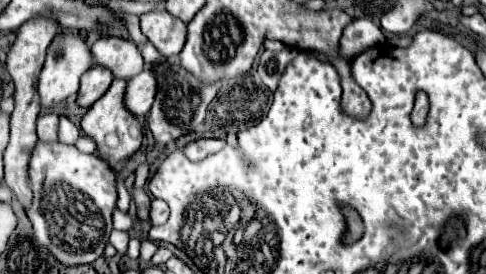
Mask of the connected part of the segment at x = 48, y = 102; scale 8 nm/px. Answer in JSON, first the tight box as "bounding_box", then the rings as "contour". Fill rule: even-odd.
{"bounding_box":[39,33,93,109],"contour":[[[57,33],[51,45],[47,47],[47,59],[43,65],[43,71],[39,75],[39,95],[41,95],[41,105],[45,109],[55,109],[65,101],[71,93],[77,93],[79,89],[79,77],[93,65],[93,55],[91,47],[81,35],[75,33]]]}

